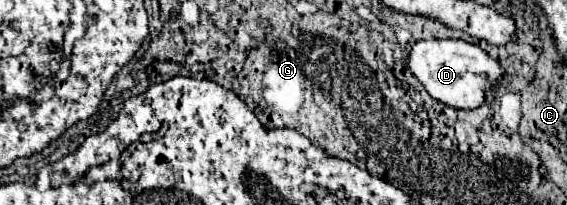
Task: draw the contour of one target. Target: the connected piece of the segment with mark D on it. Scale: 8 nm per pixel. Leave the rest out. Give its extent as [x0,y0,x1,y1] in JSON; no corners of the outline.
[407,39,503,109]

